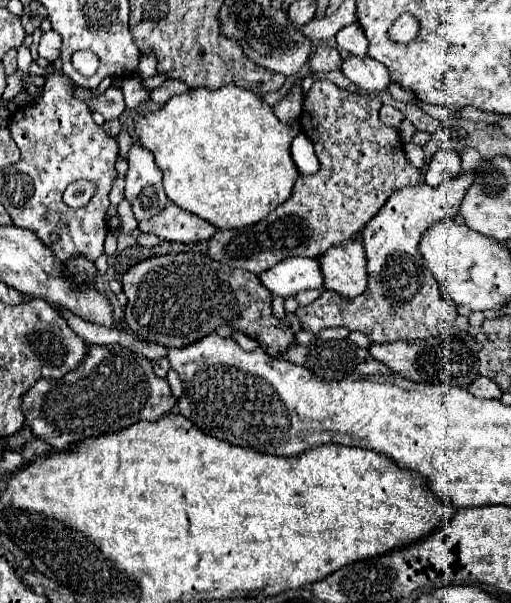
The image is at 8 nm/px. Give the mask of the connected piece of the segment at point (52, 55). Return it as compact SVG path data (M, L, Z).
M50 29L48 33L42 35L40 45L38 45L38 53L40 53L40 57L46 57L48 61L54 61L54 59L60 57L60 45L62 45L62 39L58 37L58 33L54 33Z

